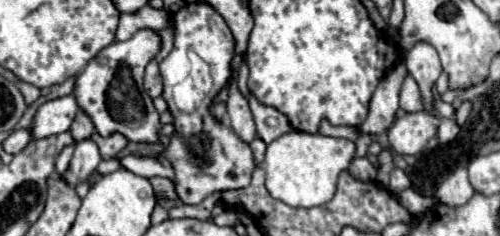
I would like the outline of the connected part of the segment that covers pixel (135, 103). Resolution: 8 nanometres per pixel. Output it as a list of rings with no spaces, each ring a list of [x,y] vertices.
[[[143,29],[127,41],[115,41],[97,57],[93,57],[87,67],[77,75],[73,97],[77,99],[83,113],[87,113],[101,137],[121,133],[133,143],[159,143],[159,113],[153,99],[143,89],[143,71],[147,63],[157,55],[161,39],[157,33]]]

